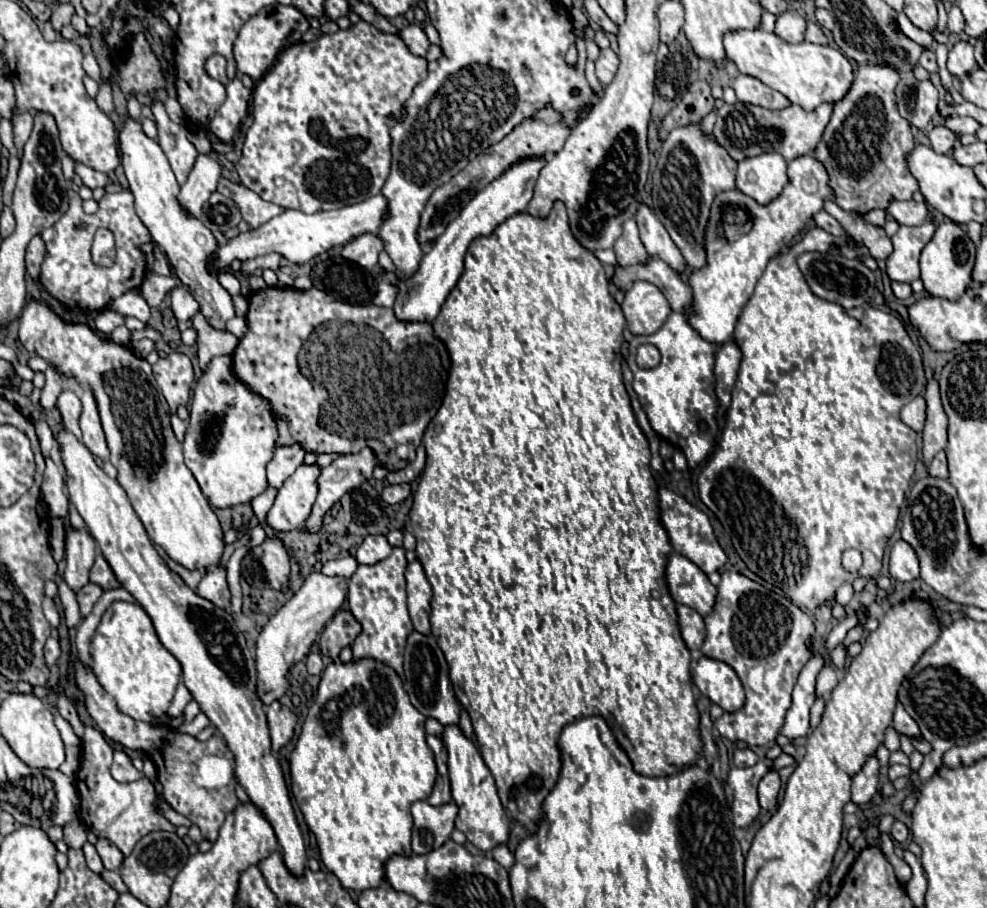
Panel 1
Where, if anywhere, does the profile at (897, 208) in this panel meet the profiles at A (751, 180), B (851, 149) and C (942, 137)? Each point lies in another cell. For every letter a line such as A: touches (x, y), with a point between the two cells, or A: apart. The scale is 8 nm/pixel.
A: apart
B: touches (896, 199)
C: apart

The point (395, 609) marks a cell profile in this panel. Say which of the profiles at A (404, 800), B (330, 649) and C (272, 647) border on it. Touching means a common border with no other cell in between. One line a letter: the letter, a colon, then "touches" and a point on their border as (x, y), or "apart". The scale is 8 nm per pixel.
A: touches (382, 662)
B: touches (359, 625)
C: touches (348, 588)

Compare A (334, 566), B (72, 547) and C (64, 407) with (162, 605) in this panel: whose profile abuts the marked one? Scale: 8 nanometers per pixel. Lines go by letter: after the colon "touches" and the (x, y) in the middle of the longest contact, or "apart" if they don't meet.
A: apart
B: touches (93, 539)
C: touches (72, 433)

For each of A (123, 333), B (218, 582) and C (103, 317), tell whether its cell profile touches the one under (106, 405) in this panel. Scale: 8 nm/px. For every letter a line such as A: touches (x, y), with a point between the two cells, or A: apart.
A: touches (117, 342)
B: touches (219, 560)
C: touches (99, 331)

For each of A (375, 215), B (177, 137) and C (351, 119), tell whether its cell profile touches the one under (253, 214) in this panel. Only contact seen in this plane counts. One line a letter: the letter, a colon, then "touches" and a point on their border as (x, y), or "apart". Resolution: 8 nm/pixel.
A: touches (262, 223)
B: apart
C: touches (260, 195)

